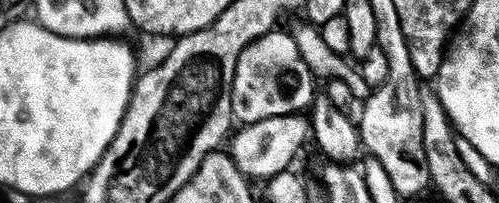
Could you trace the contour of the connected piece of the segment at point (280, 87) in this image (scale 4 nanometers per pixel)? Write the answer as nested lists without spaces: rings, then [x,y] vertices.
[[[280,31],[267,32],[244,51],[242,58],[238,58],[232,87],[232,115],[241,125],[298,116],[307,113],[308,107],[313,107],[318,80],[299,53],[293,33]]]

